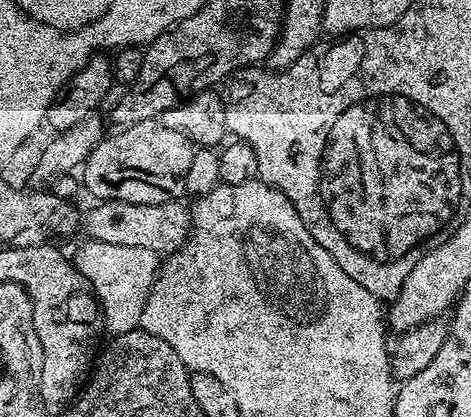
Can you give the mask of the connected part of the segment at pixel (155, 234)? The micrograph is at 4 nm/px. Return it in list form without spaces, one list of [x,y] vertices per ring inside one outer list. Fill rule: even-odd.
[[[113,199],[107,201],[100,201],[95,204],[96,208],[89,213],[88,216],[83,216],[82,227],[89,231],[89,236],[92,239],[97,239],[98,241],[106,241],[110,245],[134,245],[138,249],[150,249],[151,251],[156,252],[157,256],[164,257],[169,253],[180,250],[184,246],[185,241],[188,239],[188,233],[190,230],[190,211],[187,206],[183,207],[183,202],[173,201],[170,203],[163,203],[162,205],[134,205],[133,203],[127,203],[126,201],[114,201]]]

